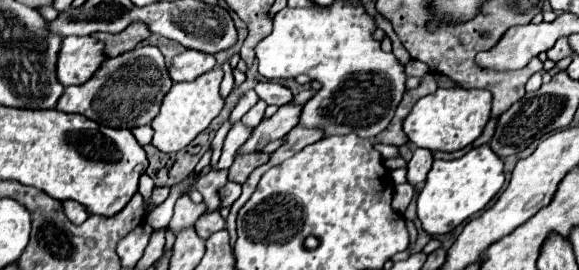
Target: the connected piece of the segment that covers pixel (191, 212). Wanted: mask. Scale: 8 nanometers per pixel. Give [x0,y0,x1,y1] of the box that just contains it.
[170,166,212,234]

